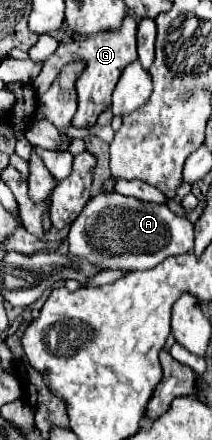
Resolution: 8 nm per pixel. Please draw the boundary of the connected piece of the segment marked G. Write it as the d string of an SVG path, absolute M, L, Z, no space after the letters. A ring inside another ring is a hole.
M125 18L119 32L105 32L105 34L95 34L95 36L75 36L75 38L61 42L57 52L47 62L43 62L41 72L32 83L37 96L50 88L64 65L71 64L71 62L83 62L85 68L83 68L81 76L77 78L79 108L73 118L73 126L83 126L83 128L93 126L97 122L97 116L111 106L111 92L113 92L121 72L125 70L125 66L129 66L131 62L137 60L137 40L135 40L137 26L139 26L139 20Z

